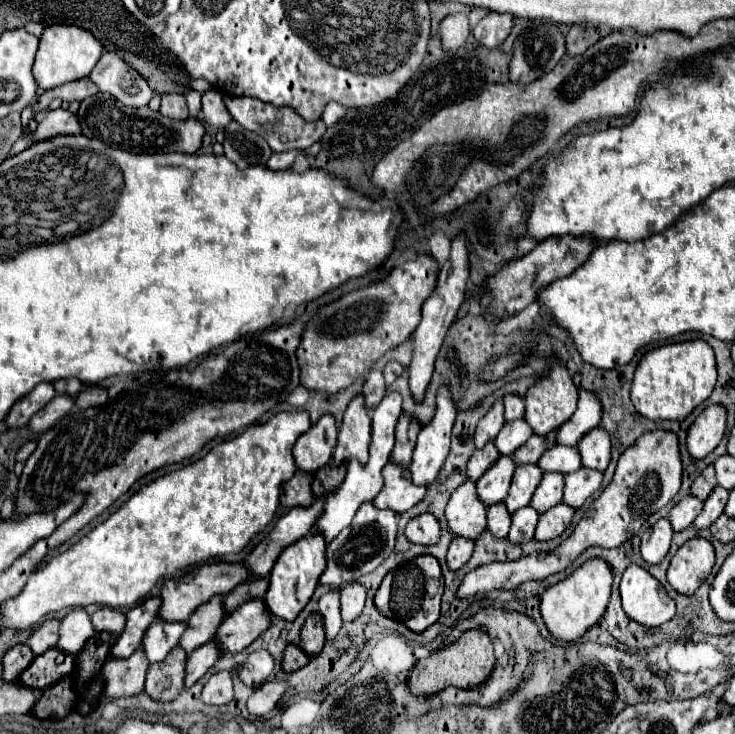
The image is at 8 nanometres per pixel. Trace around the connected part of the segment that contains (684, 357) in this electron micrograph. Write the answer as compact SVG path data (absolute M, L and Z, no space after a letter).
M701 339L661 345L651 349L637 365L631 385L631 401L635 409L653 421L669 419L683 421L695 407L699 407L713 391L717 381L717 367L713 349Z

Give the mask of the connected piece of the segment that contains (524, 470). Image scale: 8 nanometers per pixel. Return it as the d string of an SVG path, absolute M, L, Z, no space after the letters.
M521 465L515 469L515 475L511 479L511 489L505 499L505 507L509 513L515 513L517 509L529 505L541 477L543 473L541 469L537 469L537 465Z

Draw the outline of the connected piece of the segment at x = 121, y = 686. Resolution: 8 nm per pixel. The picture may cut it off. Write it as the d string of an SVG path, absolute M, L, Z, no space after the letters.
M135 649L127 659L109 659L101 669L105 677L103 693L107 697L131 697L141 693L147 669L149 661L145 661L141 649Z

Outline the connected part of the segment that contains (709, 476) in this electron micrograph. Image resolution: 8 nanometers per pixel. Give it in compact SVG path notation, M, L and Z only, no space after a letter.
M707 465L707 467L701 471L701 475L697 475L697 479L693 481L693 485L691 485L691 495L695 495L695 497L699 497L701 501L705 501L705 499L709 497L709 493L713 491L715 485L717 485L717 483L715 483L715 477L713 477L713 465Z

